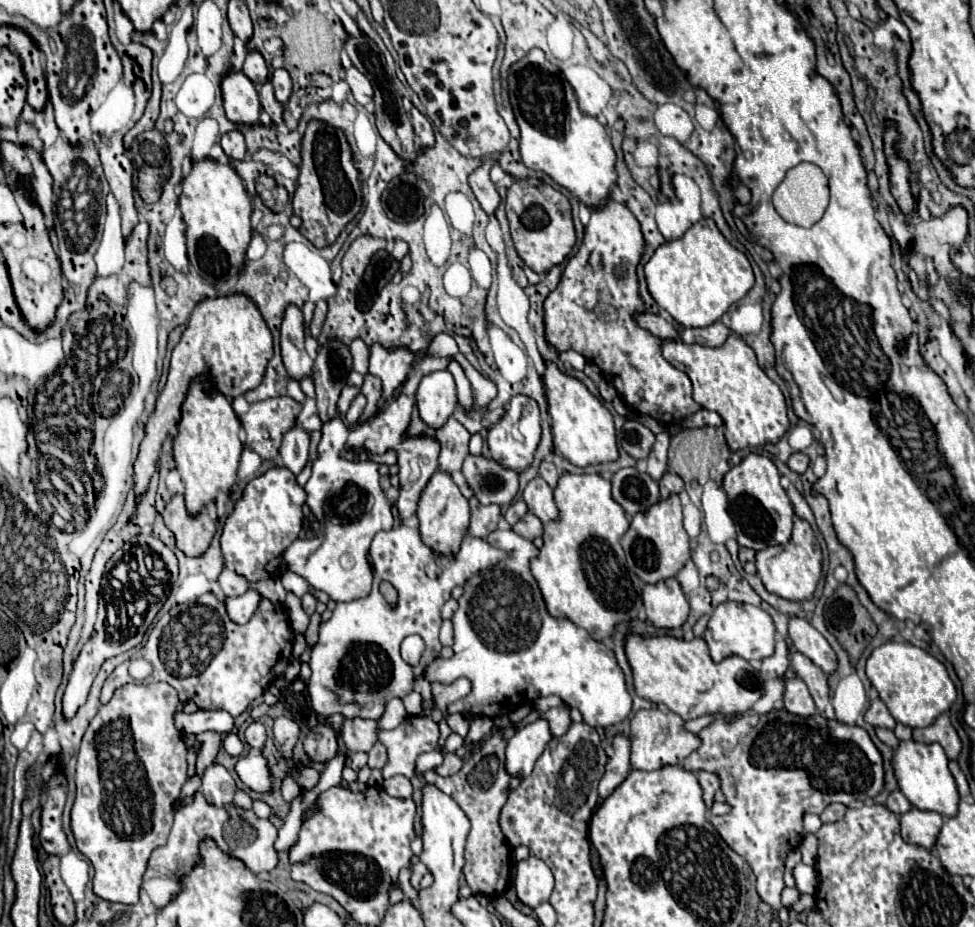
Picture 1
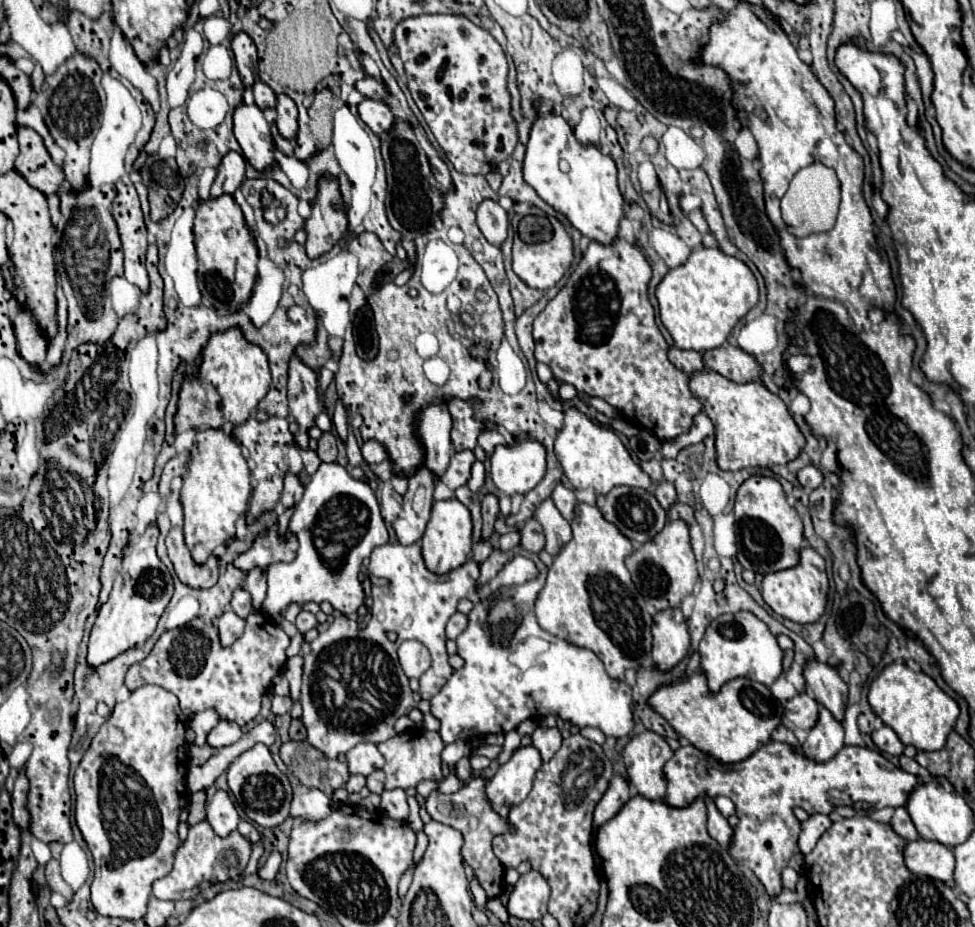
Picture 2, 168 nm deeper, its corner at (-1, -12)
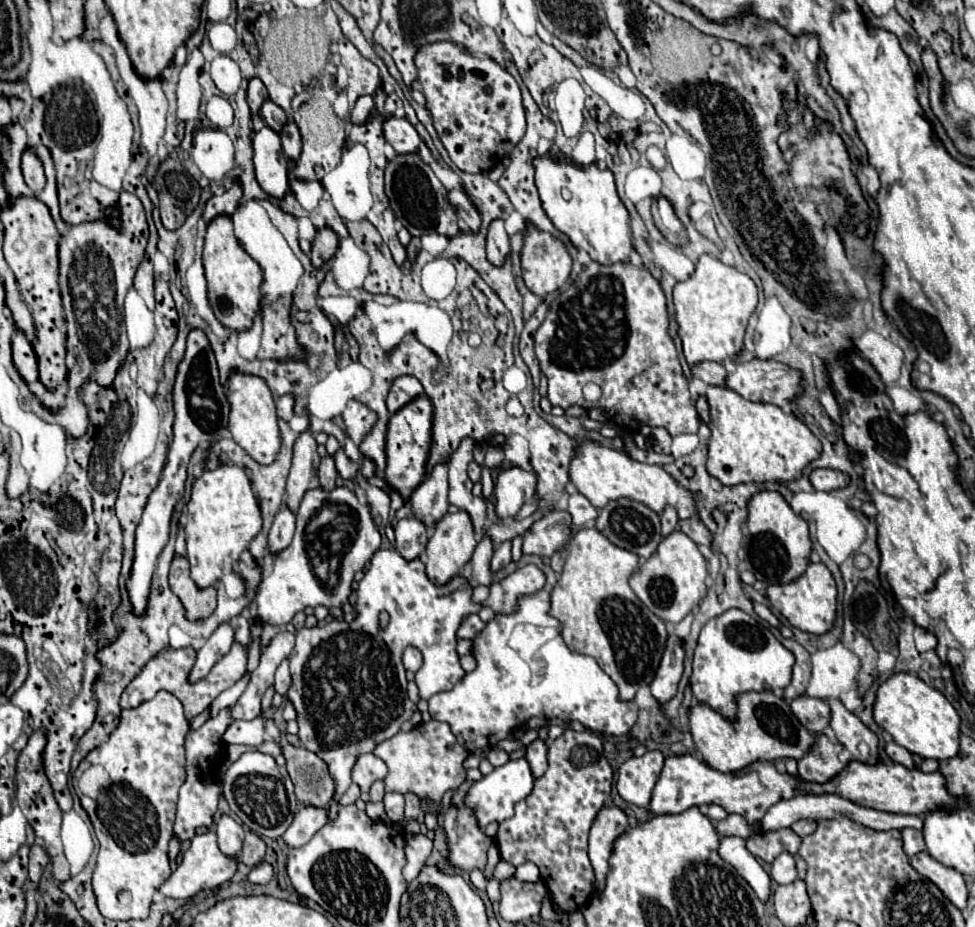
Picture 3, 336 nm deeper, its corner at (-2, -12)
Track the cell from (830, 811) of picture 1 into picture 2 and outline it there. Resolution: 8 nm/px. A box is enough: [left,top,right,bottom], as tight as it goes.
[799,814,831,854]

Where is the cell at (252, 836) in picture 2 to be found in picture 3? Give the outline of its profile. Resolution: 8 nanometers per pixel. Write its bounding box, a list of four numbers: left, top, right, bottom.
[238,830,266,868]

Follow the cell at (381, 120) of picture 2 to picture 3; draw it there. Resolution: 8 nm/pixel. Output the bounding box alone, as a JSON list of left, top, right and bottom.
[382,116,420,152]

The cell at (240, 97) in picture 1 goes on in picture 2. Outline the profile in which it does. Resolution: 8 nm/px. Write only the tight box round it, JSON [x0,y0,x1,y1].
[235,106,275,172]

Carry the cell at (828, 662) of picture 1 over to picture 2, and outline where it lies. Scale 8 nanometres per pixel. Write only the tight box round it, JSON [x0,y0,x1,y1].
[805,660,849,722]

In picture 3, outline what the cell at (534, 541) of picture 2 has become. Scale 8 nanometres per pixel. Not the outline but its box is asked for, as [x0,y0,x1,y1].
[524,510,572,556]

